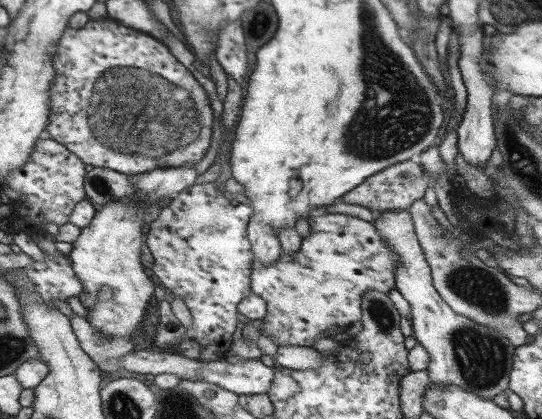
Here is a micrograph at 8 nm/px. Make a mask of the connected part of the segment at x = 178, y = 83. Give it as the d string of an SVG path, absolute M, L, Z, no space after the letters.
M114 18L101 20L89 19L84 27L76 28L73 25L65 29L62 38L58 41L58 51L54 55L54 72L56 79L49 87L50 115L48 134L58 143L65 144L71 152L79 156L84 163L93 165L93 167L104 167L122 174L142 175L158 168L181 166L182 164L194 164L201 161L204 154L214 147L214 123L219 123L218 115L214 115L214 95L206 91L206 83L194 75L194 71L186 69L184 63L176 60L174 55L170 54L165 43L160 43L154 36L134 28L126 27L122 22Z

